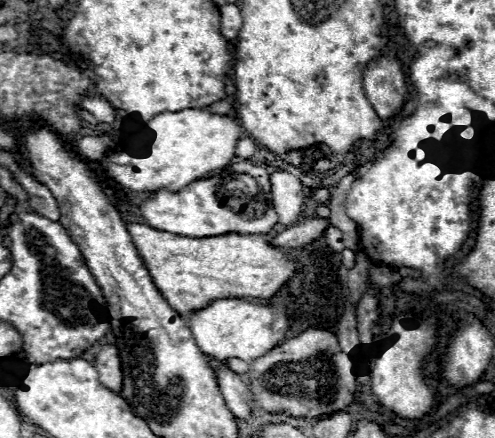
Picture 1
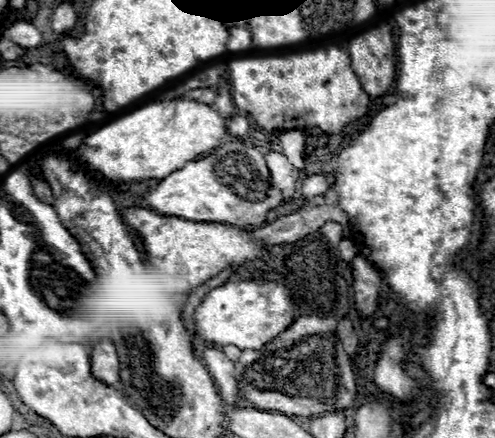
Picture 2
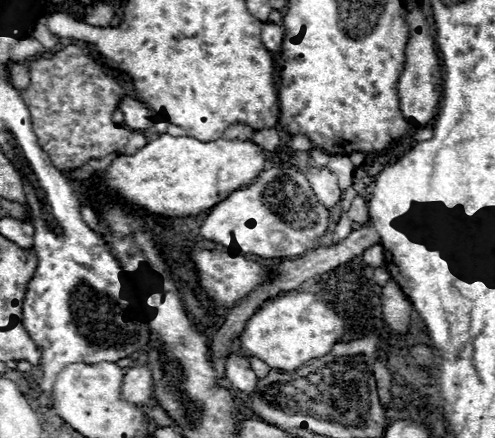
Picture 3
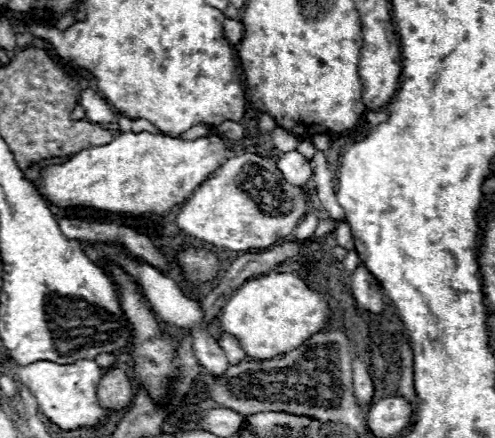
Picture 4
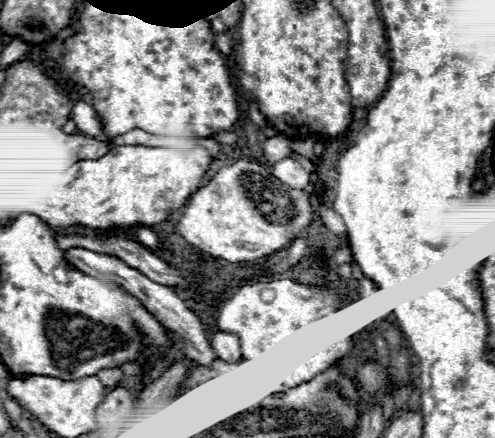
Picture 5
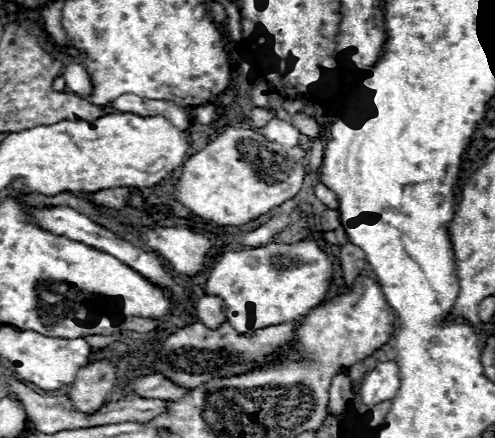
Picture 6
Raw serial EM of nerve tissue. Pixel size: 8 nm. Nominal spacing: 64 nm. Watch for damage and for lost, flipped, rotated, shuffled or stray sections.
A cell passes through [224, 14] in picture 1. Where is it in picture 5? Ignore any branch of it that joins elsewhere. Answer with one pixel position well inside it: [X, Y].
[223, 42]

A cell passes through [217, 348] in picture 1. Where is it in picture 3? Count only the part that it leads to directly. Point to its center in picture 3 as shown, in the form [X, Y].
[285, 333]

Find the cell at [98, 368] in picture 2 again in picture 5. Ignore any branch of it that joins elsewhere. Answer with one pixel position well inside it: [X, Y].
[117, 408]

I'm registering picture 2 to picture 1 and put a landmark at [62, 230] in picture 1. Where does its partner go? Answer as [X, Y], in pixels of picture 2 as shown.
[54, 212]

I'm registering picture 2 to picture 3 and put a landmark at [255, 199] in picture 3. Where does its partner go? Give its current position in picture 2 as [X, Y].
[212, 170]

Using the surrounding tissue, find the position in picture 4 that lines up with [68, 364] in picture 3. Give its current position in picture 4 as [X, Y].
[42, 363]

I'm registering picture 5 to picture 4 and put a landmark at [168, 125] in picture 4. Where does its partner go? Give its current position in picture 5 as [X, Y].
[159, 133]

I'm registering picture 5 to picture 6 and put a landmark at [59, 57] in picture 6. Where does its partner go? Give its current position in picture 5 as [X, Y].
[67, 99]

